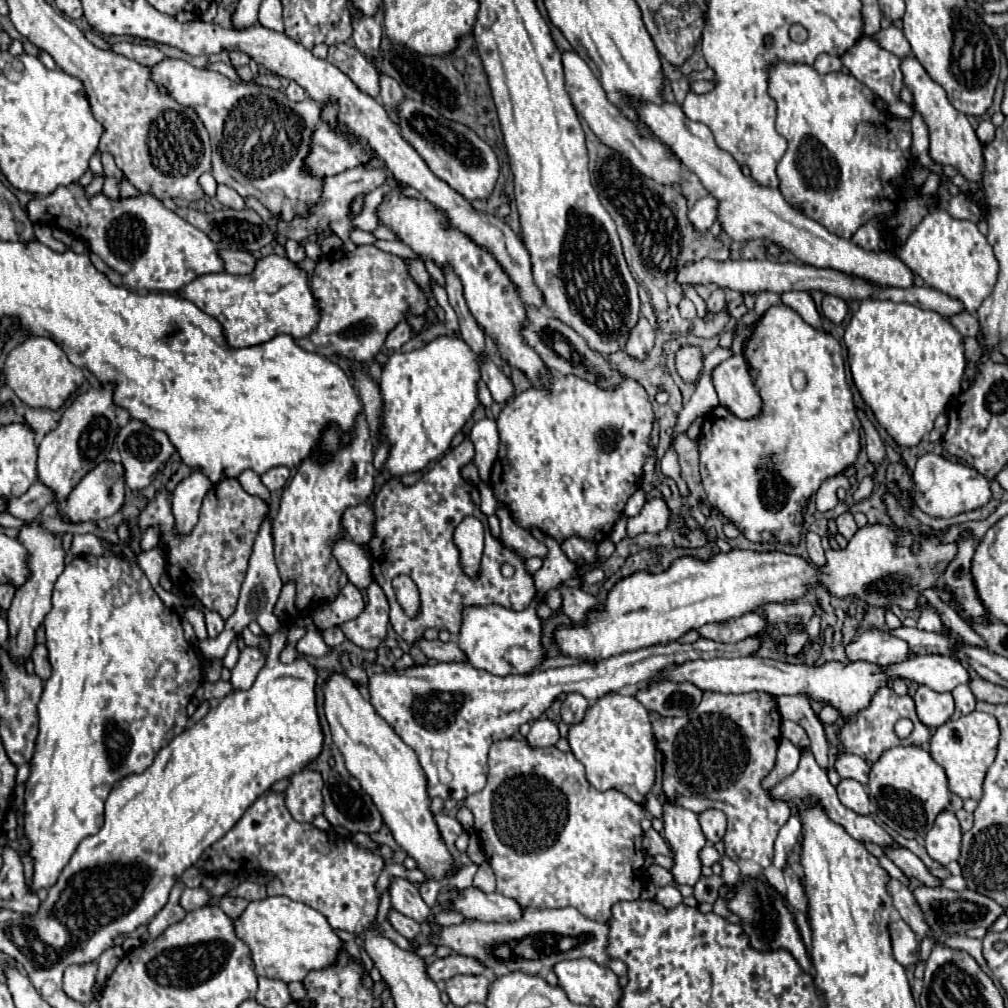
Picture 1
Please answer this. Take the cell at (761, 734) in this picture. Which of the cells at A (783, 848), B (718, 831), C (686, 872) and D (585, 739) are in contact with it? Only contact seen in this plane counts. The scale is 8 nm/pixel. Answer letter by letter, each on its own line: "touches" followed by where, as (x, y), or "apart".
A: touches (776, 838)
B: touches (724, 815)
C: touches (680, 806)
D: touches (654, 734)

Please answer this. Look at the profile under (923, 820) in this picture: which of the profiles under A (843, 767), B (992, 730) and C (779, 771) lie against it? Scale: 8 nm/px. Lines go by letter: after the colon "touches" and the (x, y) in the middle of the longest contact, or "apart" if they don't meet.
A: touches (868, 775)
B: touches (942, 769)
C: apart

